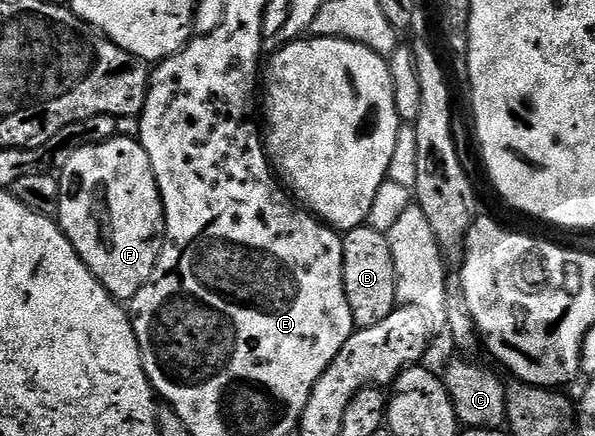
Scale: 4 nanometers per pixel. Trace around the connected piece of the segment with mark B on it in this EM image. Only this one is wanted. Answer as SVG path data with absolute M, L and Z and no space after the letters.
M358 225L355 229L346 230L343 238L343 278L345 279L345 299L349 299L349 311L353 311L353 319L358 328L373 327L373 323L381 323L397 307L397 275L393 267L393 251L389 251L387 234L373 231L367 225Z

